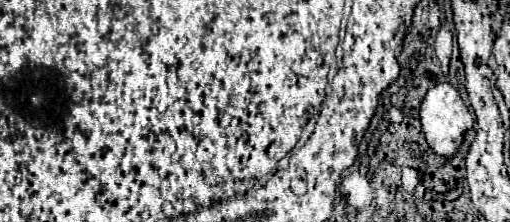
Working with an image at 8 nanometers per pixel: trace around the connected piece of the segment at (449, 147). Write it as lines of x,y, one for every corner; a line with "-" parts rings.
437,84
433,86
425,100
421,102
421,126
423,126
423,134
427,138
427,144
429,148
439,154
439,156
445,156
445,158
453,158
457,148
461,146
463,142
463,136
469,128
473,128
473,118
467,110
467,106
463,104
459,92
451,86
451,84

